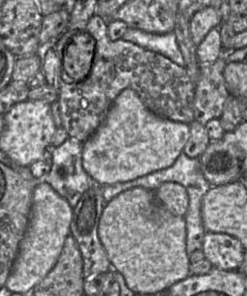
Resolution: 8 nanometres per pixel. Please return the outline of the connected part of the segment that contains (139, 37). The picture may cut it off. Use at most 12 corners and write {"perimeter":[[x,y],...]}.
{"perimeter":[[129,28],[121,39],[160,53],[179,66],[185,60],[174,32]]}

